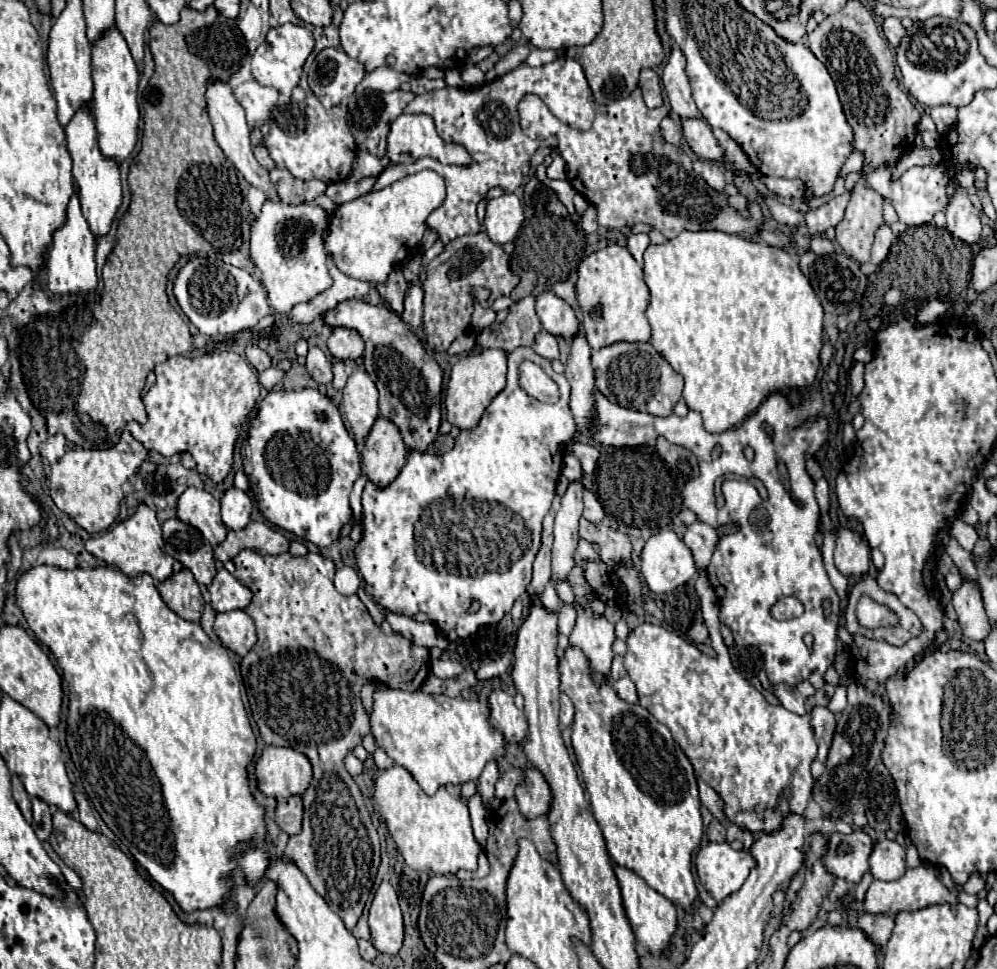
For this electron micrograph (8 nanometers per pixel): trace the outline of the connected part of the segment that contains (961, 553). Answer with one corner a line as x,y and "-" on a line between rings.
954,538
949,539
945,551
952,558
955,566
959,570
961,577
976,584
981,593
977,569
972,563
969,553
967,553

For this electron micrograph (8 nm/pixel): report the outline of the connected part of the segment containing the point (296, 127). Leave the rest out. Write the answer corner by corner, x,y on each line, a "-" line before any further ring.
313,93
299,103
289,101
287,105
273,109
269,131
265,135
265,147
277,169
287,169
293,177
303,181
321,179
323,183
347,179
357,149
355,139
349,133
345,113
339,107
325,109

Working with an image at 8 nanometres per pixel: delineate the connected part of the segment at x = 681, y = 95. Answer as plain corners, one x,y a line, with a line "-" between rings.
677,47
669,55
669,61
663,69
661,81
665,85
665,91
667,91
673,113
677,113
681,119
701,117
701,113
699,113
699,109
693,101
693,95
691,95
689,79
685,75
685,57

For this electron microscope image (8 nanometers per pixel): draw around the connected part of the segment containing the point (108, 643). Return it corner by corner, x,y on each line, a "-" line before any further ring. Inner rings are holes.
37,565
21,573
15,587
15,601
17,607
23,611
25,621
29,629
35,633
35,637
51,649
55,655
61,671
63,681
69,687
67,697
67,747
71,753
71,759
79,771
81,783
87,791
87,797
91,805
97,809
101,819
109,825
109,829
115,833
117,839
129,849
133,859
147,869
147,873
167,891
173,893
175,901
181,905
183,911
195,911
195,909
211,909
223,903
227,891
235,885
233,871
241,869
245,883
255,885
261,881
271,851
265,847
265,823
263,823
263,807
255,803
251,791
249,791
249,779
247,779
247,767
255,755
255,735
249,725
243,701
241,701
241,681
233,669
233,663
229,659
227,649
221,643
215,643
207,637
207,633
201,629
199,623
185,621
177,613
173,613
161,599
155,581
151,575
143,573
137,577
127,577
119,569
111,565
93,567
93,569
61,569
53,565
-
255,839
255,845
247,847
247,851
241,851
241,857
233,859
235,845
239,841

